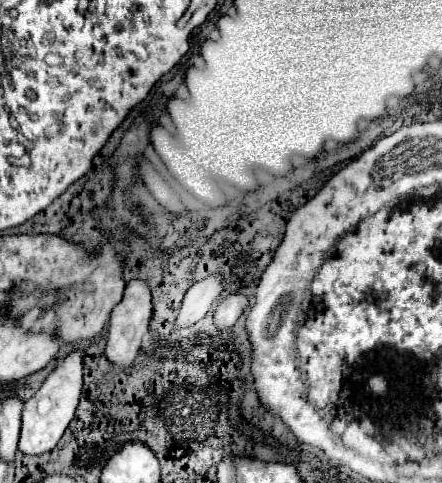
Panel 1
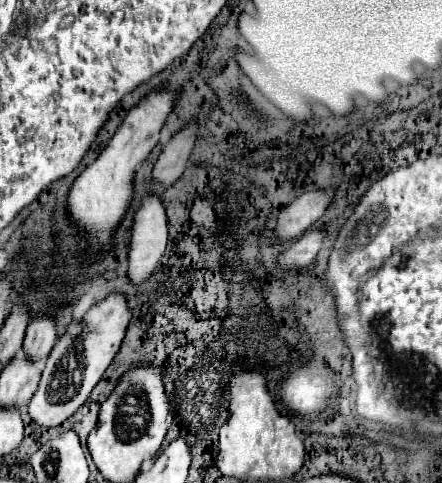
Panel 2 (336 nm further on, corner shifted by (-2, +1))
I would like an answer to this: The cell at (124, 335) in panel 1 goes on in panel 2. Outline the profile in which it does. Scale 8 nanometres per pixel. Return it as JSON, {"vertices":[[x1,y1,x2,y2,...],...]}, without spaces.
{"vertices":[[145,197,133,221,129,249,129,279,135,287,149,281,167,247,165,209,157,197]]}

